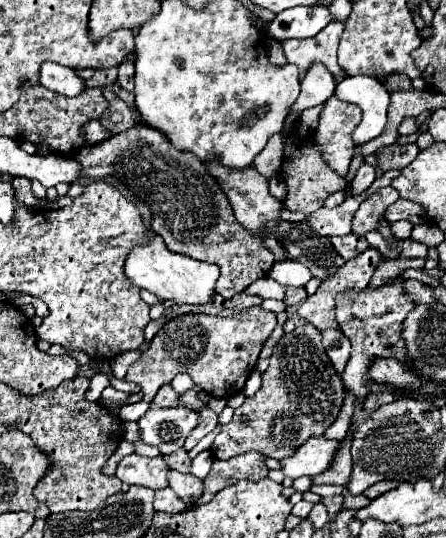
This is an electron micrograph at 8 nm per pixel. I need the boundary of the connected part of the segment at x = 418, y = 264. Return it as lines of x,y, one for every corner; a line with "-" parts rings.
397,258
397,260
383,260
379,264
379,270
373,274
373,284
369,286
371,290
385,286
385,278
387,280
395,280
399,278
405,270
409,268
423,268
425,260
423,258

